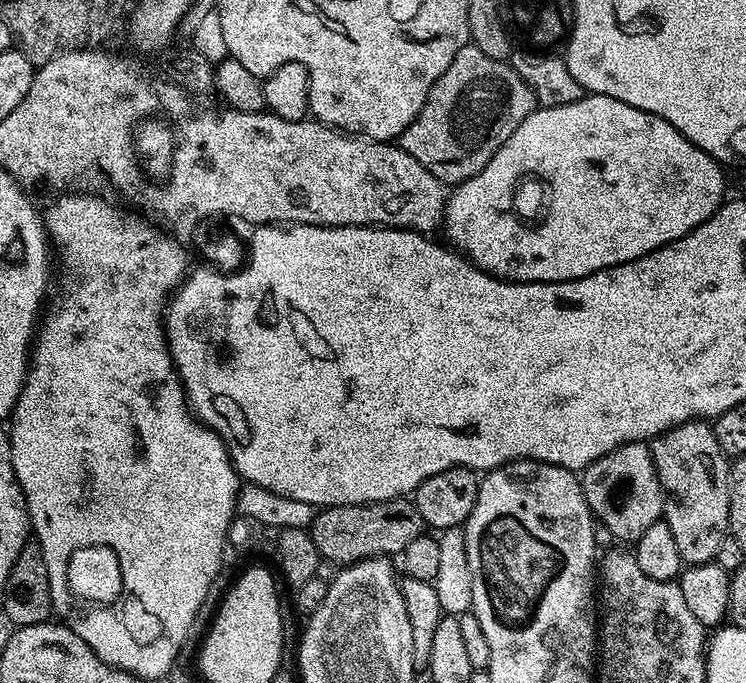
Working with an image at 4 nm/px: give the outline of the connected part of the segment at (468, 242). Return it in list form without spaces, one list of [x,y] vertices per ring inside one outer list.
[[[586,94],[578,102],[570,102],[566,106],[537,107],[535,112],[531,112],[522,122],[522,126],[518,126],[518,130],[514,130],[514,134],[510,134],[510,138],[502,142],[494,158],[490,158],[490,162],[486,162],[486,166],[478,170],[478,174],[455,185],[447,193],[442,232],[448,235],[447,243],[455,251],[483,272],[497,276],[499,280],[511,280],[513,284],[560,284],[563,280],[577,280],[601,272],[604,268],[613,268],[637,260],[682,238],[687,232],[694,231],[725,203],[724,172],[720,168],[723,167],[713,156],[706,154],[697,144],[690,143],[662,117],[646,110],[638,110],[634,106],[626,106],[626,102],[618,102],[609,96]]]

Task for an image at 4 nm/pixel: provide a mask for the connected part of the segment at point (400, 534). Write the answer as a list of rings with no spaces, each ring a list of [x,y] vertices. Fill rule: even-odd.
[[[408,498],[383,500],[377,504],[343,504],[341,508],[325,508],[317,511],[310,529],[314,546],[318,546],[321,557],[335,566],[356,564],[359,560],[392,558],[406,550],[406,546],[419,536],[425,535],[426,525],[422,514],[418,514],[415,503]]]

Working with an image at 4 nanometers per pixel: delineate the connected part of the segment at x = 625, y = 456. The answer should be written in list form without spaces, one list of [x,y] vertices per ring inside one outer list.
[[[647,443],[623,444],[595,460],[583,469],[582,487],[588,509],[592,511],[593,517],[599,523],[601,520],[605,530],[620,540],[629,540],[629,542],[640,540],[642,534],[650,530],[650,526],[661,523],[664,514],[664,489],[660,487],[660,479],[652,461],[652,450]]]

